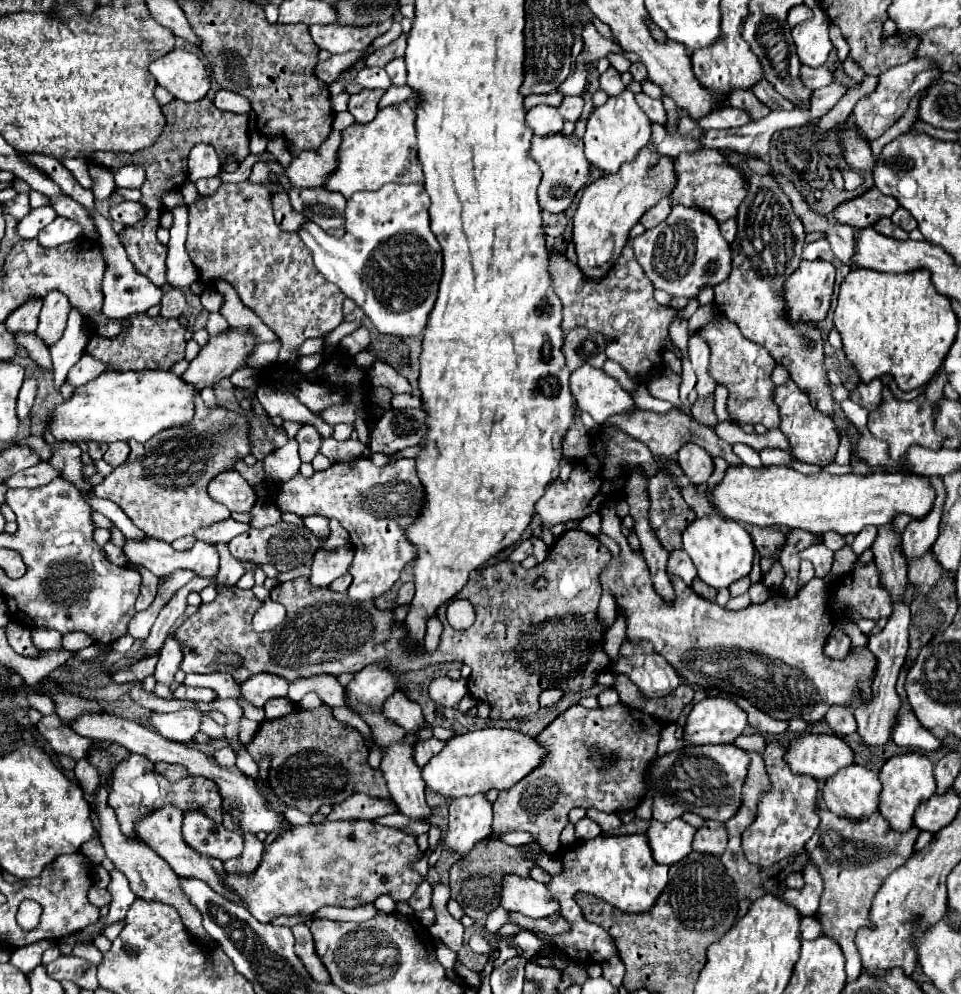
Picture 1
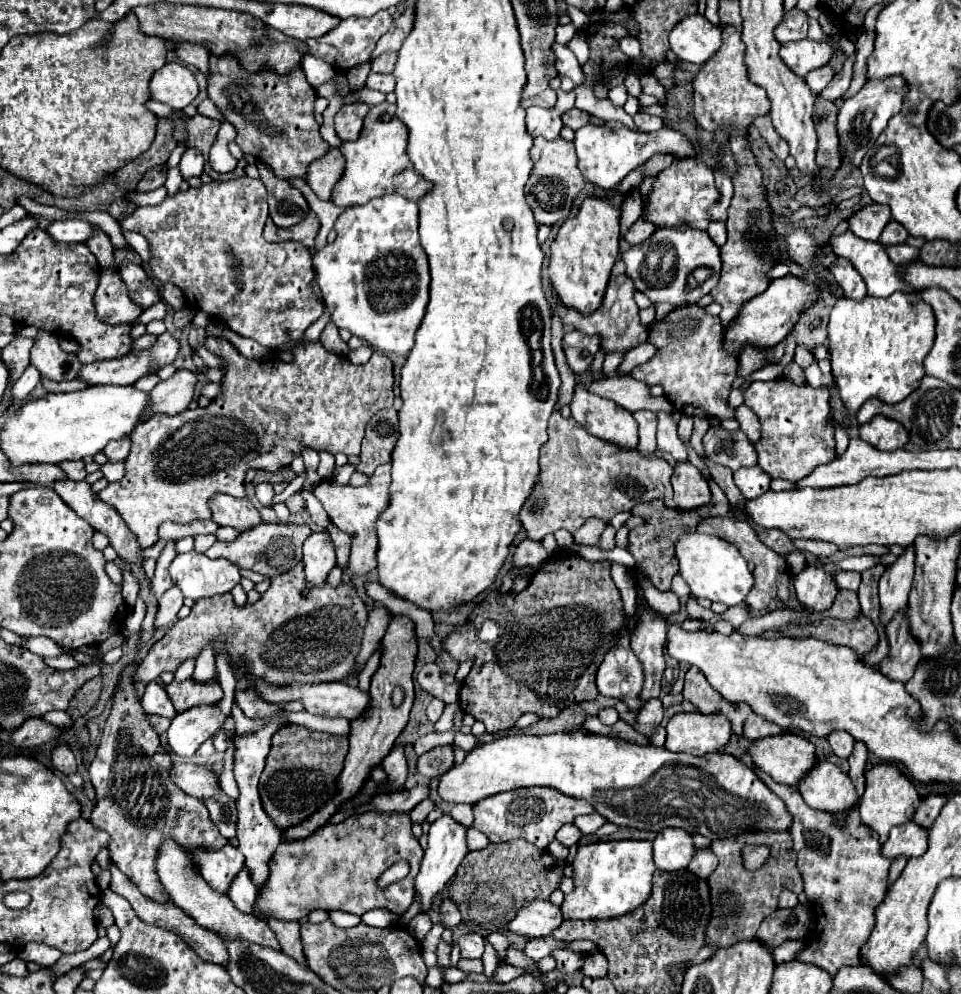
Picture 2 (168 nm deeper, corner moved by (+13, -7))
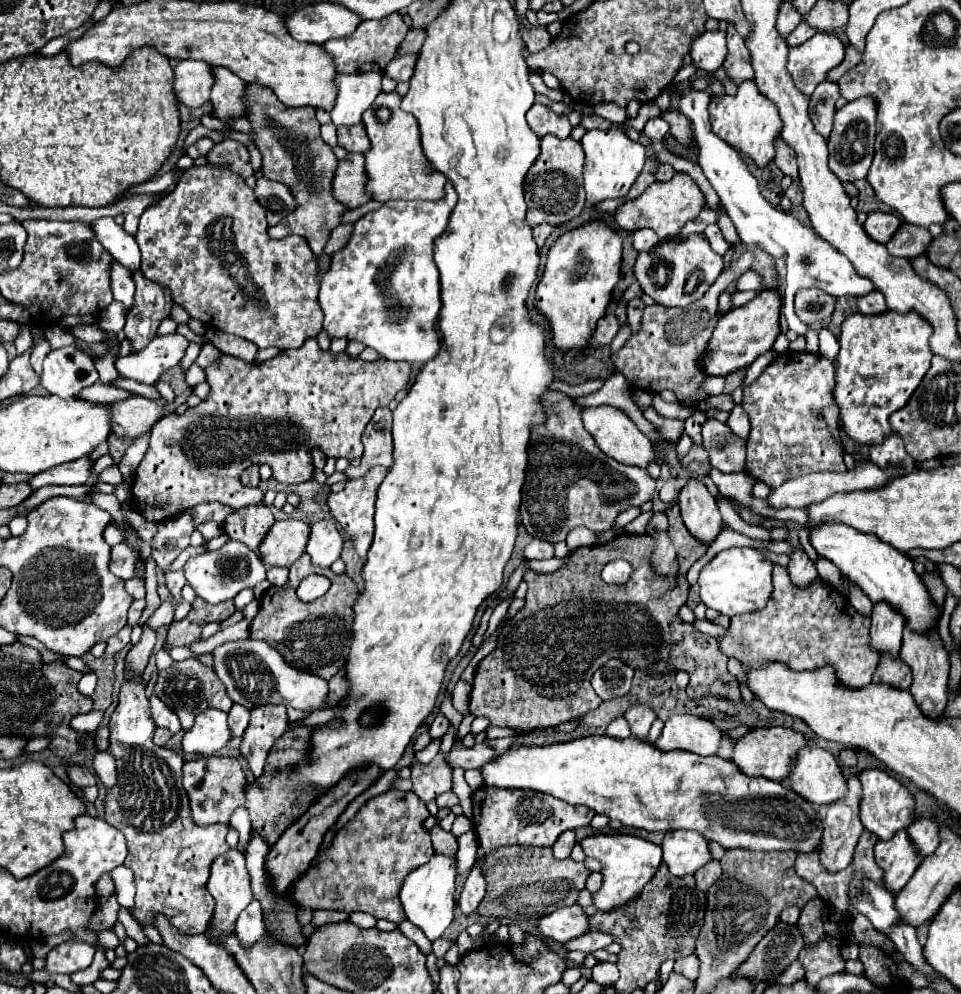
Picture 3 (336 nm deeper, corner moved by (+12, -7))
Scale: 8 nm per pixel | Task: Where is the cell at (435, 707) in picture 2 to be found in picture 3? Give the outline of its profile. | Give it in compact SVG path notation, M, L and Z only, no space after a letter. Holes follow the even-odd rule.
M442 713L436 715L436 719L434 719L432 727L430 727L430 737L432 737L432 739L442 739L442 737L446 735L448 727L450 727L450 721L448 721Z

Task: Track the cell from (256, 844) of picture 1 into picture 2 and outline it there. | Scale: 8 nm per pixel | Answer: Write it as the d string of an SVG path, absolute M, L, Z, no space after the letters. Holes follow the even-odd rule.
M243 867L235 875L235 879L229 885L227 895L237 905L237 909L241 909L243 913L251 913L251 907L253 907L253 901L255 901L255 895L257 895L257 887L253 885L251 873L249 873L247 867Z

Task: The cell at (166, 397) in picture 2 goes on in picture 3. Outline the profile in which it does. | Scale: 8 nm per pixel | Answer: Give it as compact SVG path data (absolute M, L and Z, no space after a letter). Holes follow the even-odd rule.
M130 395L126 401L116 401L112 405L110 427L118 437L136 439L162 417L166 405L166 399L152 401L140 395Z

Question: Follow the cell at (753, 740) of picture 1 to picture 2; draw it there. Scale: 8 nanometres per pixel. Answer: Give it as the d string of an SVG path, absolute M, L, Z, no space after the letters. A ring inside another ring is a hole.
M753 763L751 769L785 803L793 819L789 833L799 857L797 867L805 883L805 895L815 913L815 935L797 959L815 963L829 971L829 975L837 973L841 967L859 965L859 947L867 941L875 925L873 911L885 897L893 859L881 853L879 837L861 821L859 809L853 809L849 817L845 817L845 823L839 825L835 815L809 807L795 787L775 783Z

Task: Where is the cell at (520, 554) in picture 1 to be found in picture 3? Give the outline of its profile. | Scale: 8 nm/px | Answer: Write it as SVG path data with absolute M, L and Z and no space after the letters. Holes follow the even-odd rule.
M534 539L526 551L524 551L526 559L552 559L554 557L554 545L542 539Z

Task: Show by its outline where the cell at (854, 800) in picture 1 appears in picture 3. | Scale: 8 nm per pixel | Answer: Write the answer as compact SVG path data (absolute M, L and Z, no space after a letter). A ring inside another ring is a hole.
M802 747L788 775L790 787L814 805L826 805L846 795L846 779L834 755L820 747Z

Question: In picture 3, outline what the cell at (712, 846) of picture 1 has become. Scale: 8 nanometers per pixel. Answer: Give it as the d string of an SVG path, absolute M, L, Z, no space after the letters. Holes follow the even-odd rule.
M712 861L710 865L704 865L702 869L698 869L698 873L696 873L694 877L696 877L696 885L698 885L698 889L706 893L706 891L720 879L720 875L722 875L722 867L720 867L720 863L718 863L718 861Z

